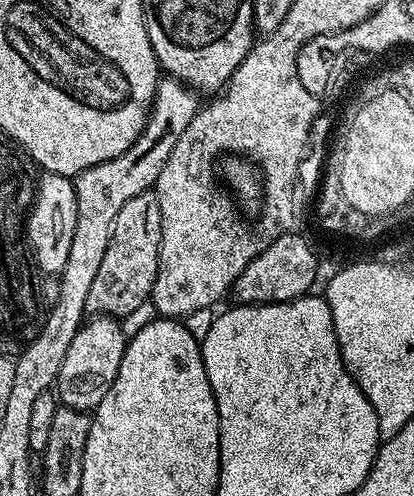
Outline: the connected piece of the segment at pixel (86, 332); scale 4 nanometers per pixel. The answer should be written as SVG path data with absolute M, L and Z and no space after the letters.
M97 316L88 319L82 328L77 330L73 342L69 342L69 350L65 354L65 362L61 362L57 381L57 396L68 408L76 408L79 412L90 413L109 394L109 386L113 386L113 378L117 378L117 370L121 370L121 358L127 349L129 337L123 333L122 323L113 316Z

